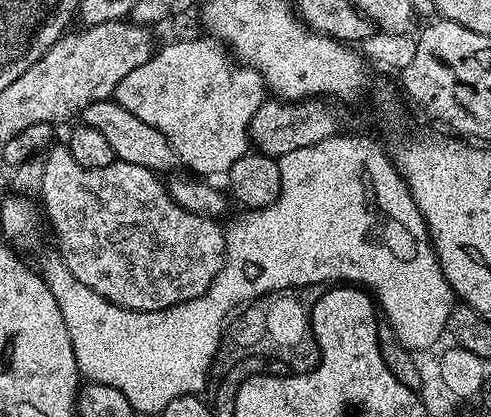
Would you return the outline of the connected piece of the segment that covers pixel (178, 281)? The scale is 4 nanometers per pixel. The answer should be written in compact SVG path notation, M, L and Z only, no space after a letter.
M65 144L56 146L50 154L46 153L44 157L40 205L45 216L46 213L50 216L50 229L54 232L55 243L58 244L55 245L56 252L64 259L68 271L72 271L72 275L76 275L76 279L80 279L80 283L84 283L84 287L92 287L92 291L96 291L96 295L117 305L122 305L125 309L138 309L142 313L160 311L198 297L214 282L226 258L226 235L223 226L221 224L218 226L219 222L215 218L201 217L198 213L193 213L178 205L170 198L169 188L163 182L161 185L158 180L160 180L159 174L153 170L136 167L132 163L124 163L117 159L108 167L85 169L80 167L80 163L76 163L76 159L72 159L70 150Z

